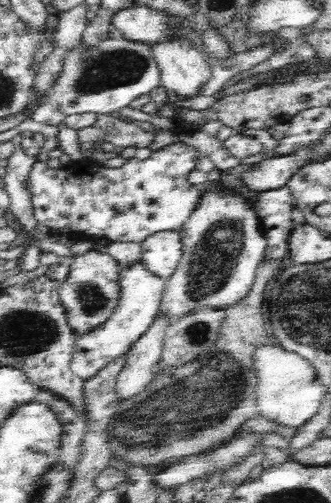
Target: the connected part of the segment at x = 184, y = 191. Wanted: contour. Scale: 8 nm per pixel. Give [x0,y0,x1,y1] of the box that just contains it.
[29,142,207,243]

